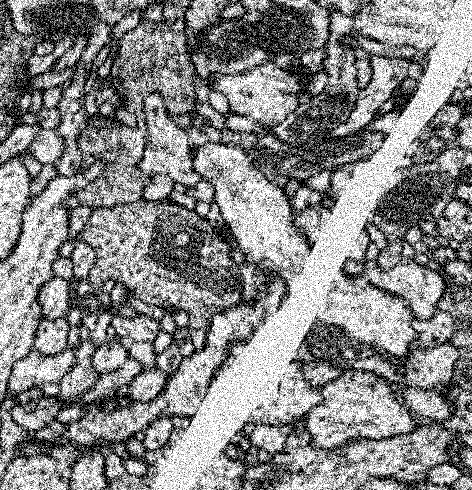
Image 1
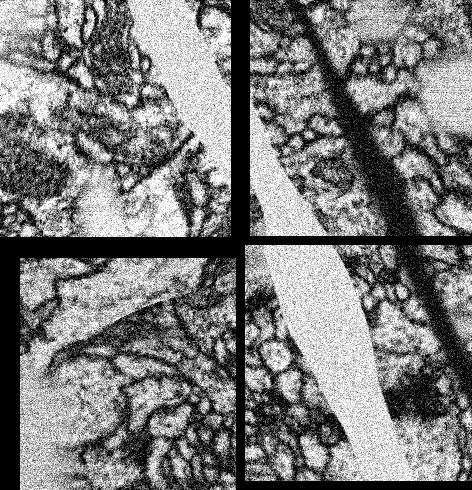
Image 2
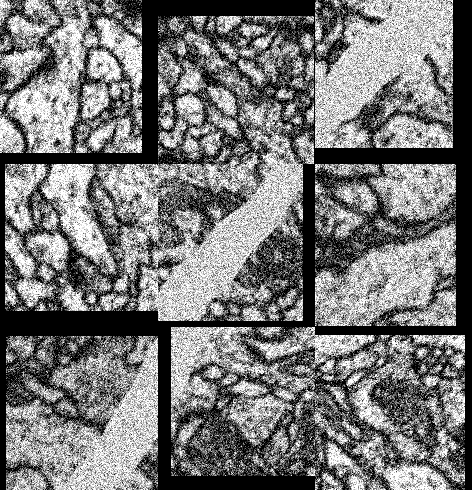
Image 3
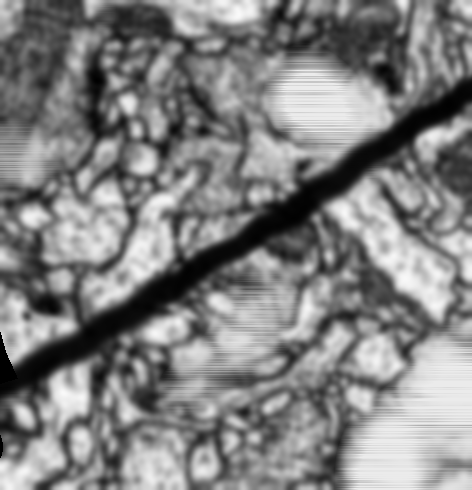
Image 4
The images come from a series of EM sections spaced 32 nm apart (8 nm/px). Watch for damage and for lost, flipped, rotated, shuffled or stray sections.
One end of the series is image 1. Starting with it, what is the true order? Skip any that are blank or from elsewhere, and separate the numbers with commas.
1, 4, 3, 2

